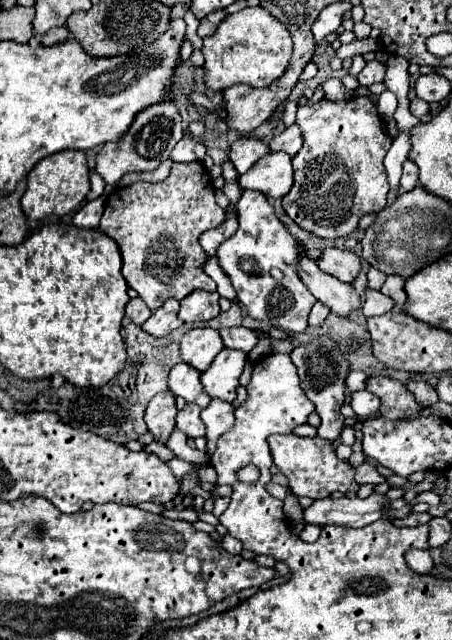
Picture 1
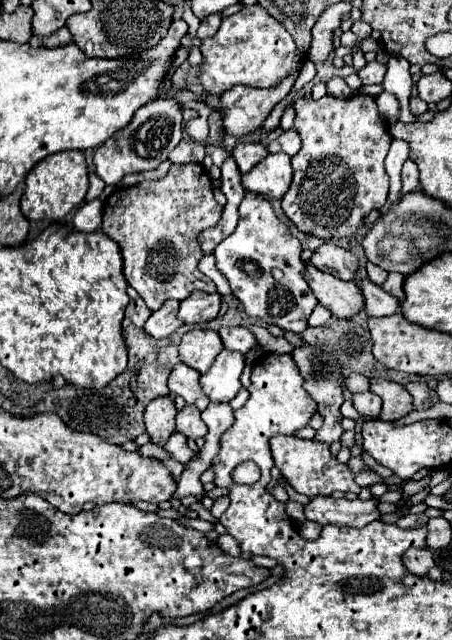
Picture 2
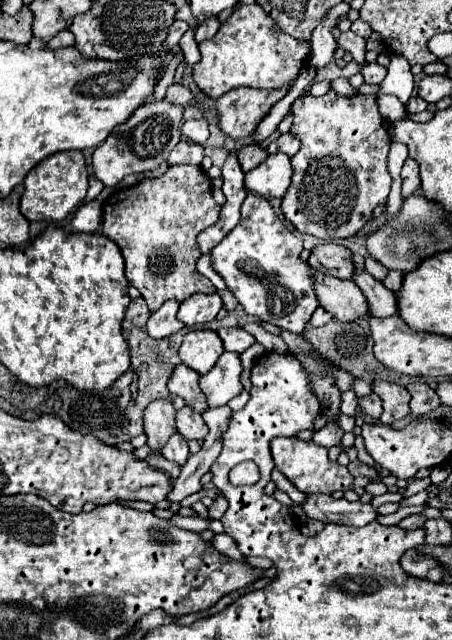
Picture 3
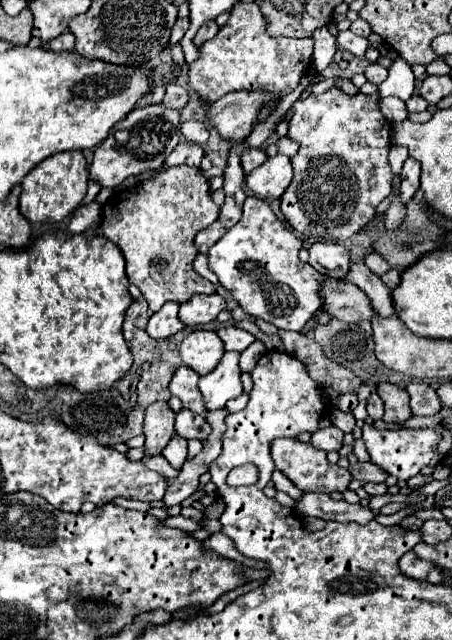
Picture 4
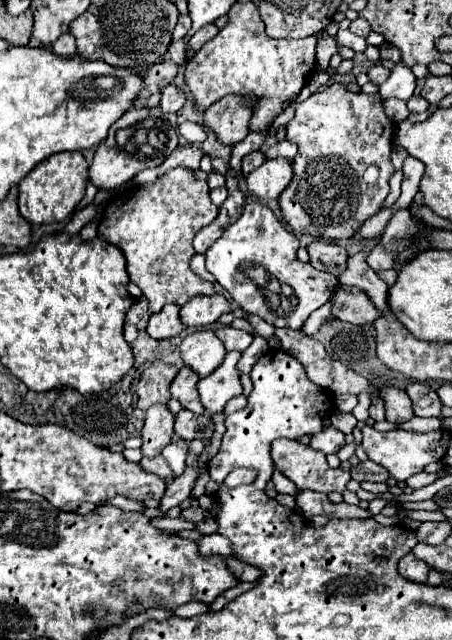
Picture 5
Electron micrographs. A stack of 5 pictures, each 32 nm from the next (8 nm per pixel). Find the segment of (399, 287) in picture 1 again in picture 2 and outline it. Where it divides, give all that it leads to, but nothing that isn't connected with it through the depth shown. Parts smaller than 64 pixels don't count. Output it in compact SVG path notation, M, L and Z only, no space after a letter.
M388 274L388 280L382 284L384 290L388 294L394 294L394 298L402 304L404 302L404 292L402 292L402 284L404 284L404 278L402 274Z

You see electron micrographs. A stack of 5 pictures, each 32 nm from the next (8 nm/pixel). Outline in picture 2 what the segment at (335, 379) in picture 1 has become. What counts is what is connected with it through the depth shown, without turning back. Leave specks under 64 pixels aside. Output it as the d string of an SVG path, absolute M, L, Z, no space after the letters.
M304 344L300 348L294 348L292 352L292 358L304 378L304 390L310 394L310 398L314 398L314 402L318 404L318 414L324 418L324 424L322 428L316 432L316 440L320 442L326 442L326 444L332 444L332 442L338 442L344 428L342 428L342 414L340 414L340 406L344 402L344 388L342 388L342 380L344 380L344 374L342 374L342 364L332 356L332 354L322 354L322 350L318 350L318 346L314 344Z

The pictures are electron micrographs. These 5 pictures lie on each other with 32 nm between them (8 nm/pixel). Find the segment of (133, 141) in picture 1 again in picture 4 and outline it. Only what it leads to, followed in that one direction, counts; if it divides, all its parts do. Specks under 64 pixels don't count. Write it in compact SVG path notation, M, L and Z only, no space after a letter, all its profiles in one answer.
M146 104L144 108L132 110L128 114L128 118L118 122L118 126L114 126L114 130L110 130L108 138L94 150L94 160L92 160L92 166L90 166L90 178L100 182L104 188L116 188L128 176L136 176L136 174L142 174L146 170L158 170L180 140L178 128L180 128L180 110L168 108L164 104Z

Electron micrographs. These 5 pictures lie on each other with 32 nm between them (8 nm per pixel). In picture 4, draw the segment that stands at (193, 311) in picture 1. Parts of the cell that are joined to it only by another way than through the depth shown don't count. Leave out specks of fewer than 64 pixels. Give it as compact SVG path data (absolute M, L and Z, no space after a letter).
M194 294L188 302L180 304L178 318L186 326L198 326L198 324L208 324L216 320L216 316L226 310L226 302L220 294Z

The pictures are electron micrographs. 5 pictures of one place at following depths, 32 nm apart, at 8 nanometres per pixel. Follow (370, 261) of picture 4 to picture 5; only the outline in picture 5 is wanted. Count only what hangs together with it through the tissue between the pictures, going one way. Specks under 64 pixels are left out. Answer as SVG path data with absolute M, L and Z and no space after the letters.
M374 248L374 250L368 254L366 262L368 262L368 266L370 266L374 272L394 268L394 262L390 262L390 254L386 254L386 250L378 250L378 248Z

